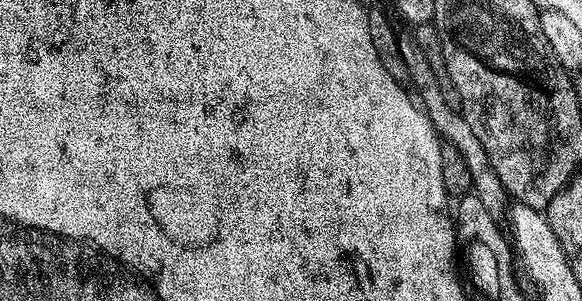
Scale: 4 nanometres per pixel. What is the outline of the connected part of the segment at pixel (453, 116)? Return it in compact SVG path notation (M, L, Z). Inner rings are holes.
M401 45L401 54L406 62L406 68L409 69L411 85L416 86L415 93L418 95L419 105L432 121L432 127L447 145L458 148L458 152L462 152L462 160L466 160L466 168L470 168L472 177L471 193L478 200L482 200L482 204L493 216L500 216L504 205L506 205L506 210L510 202L508 190L502 184L496 169L493 168L486 148L482 148L482 140L478 140L478 136L474 136L474 128L470 128L470 124L466 124L464 115L460 113L459 109L453 108L442 96L442 88L438 88L438 80L434 80L434 72L430 72L429 61L420 54L415 45ZM418 93L420 93L420 98Z

